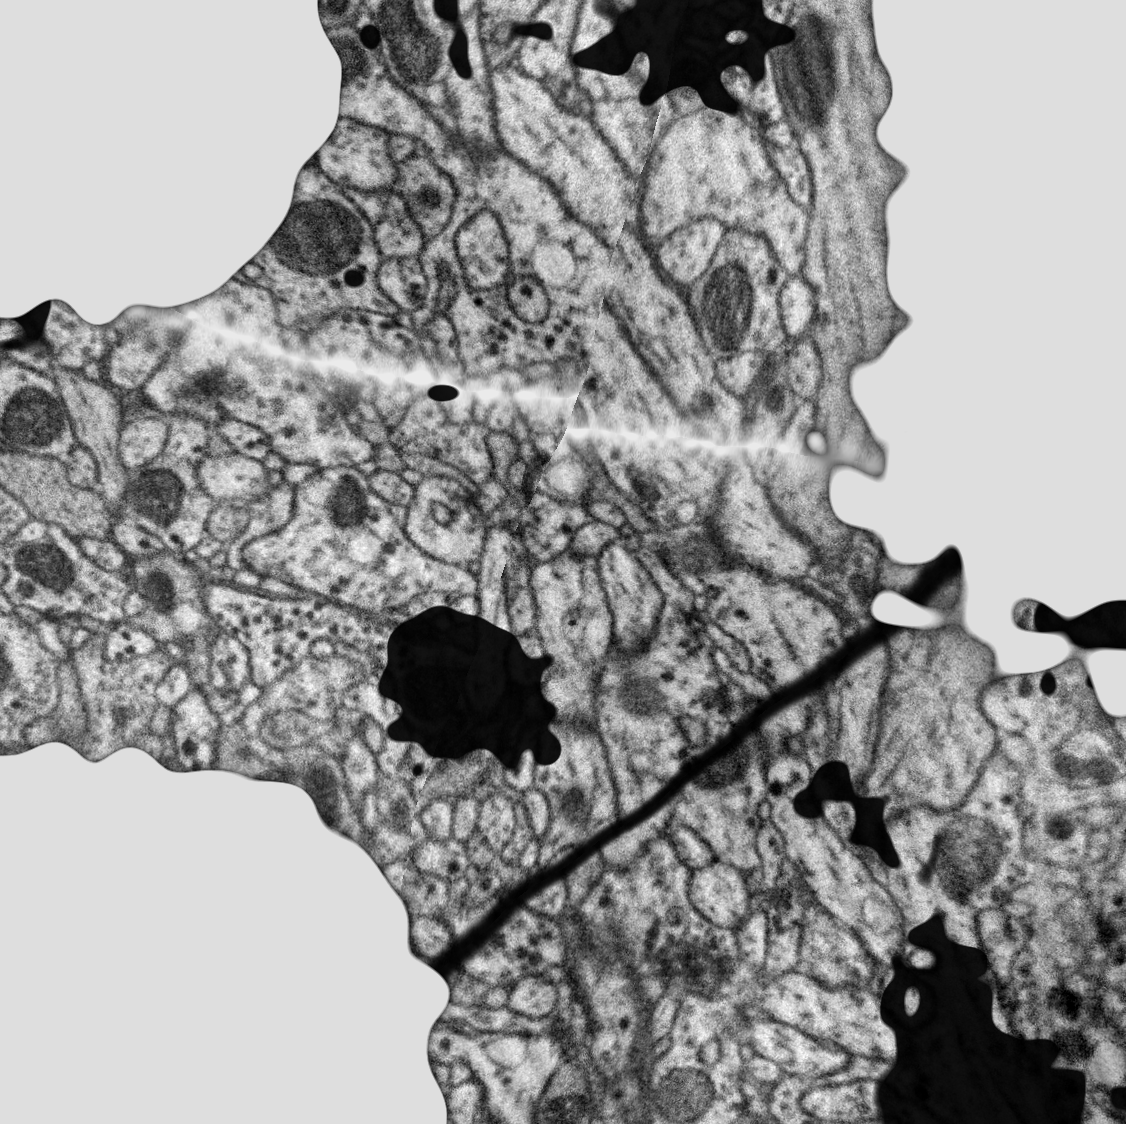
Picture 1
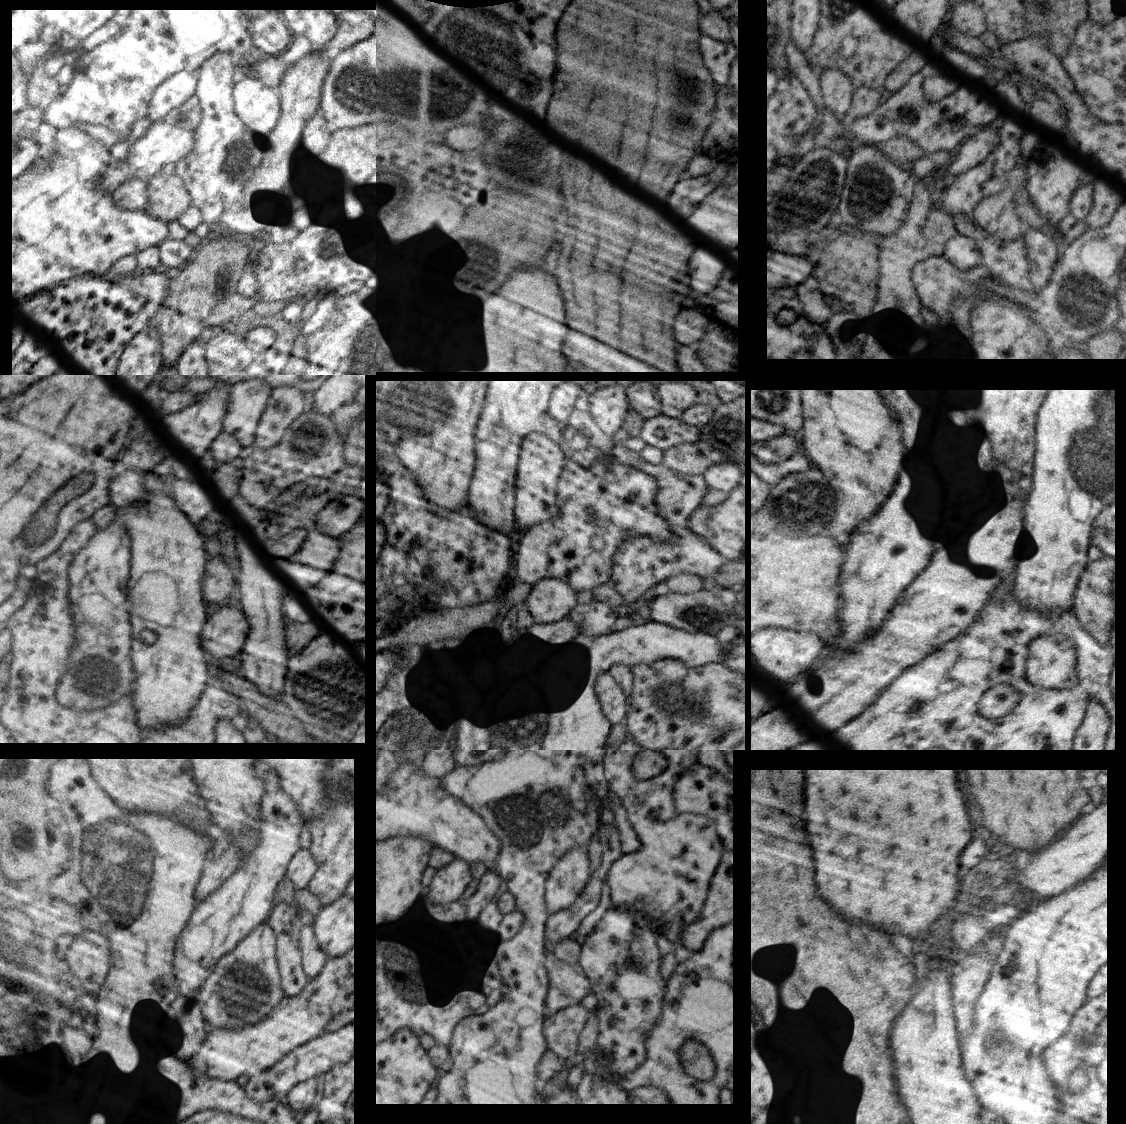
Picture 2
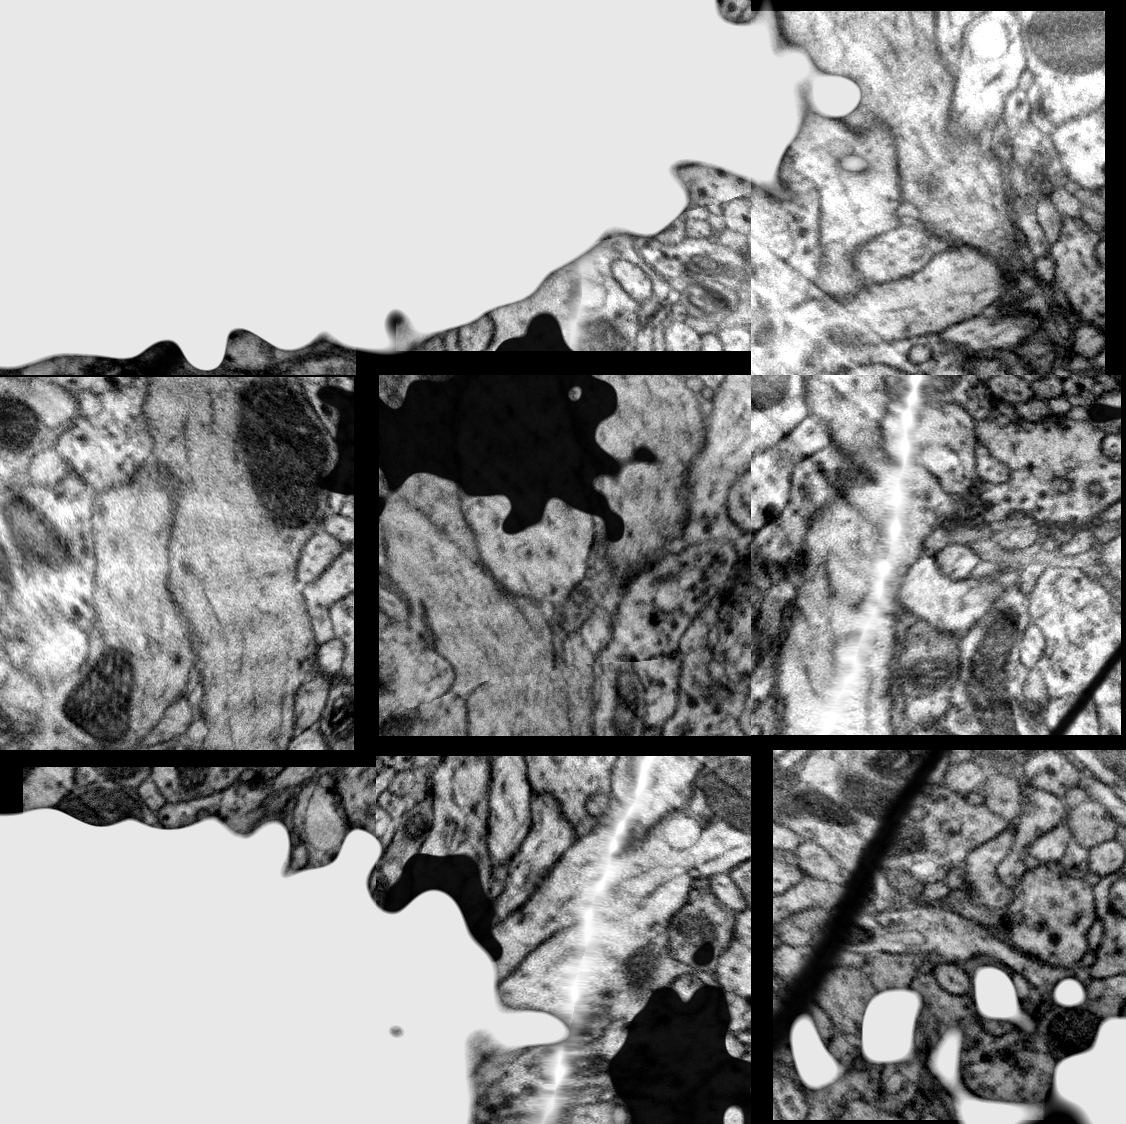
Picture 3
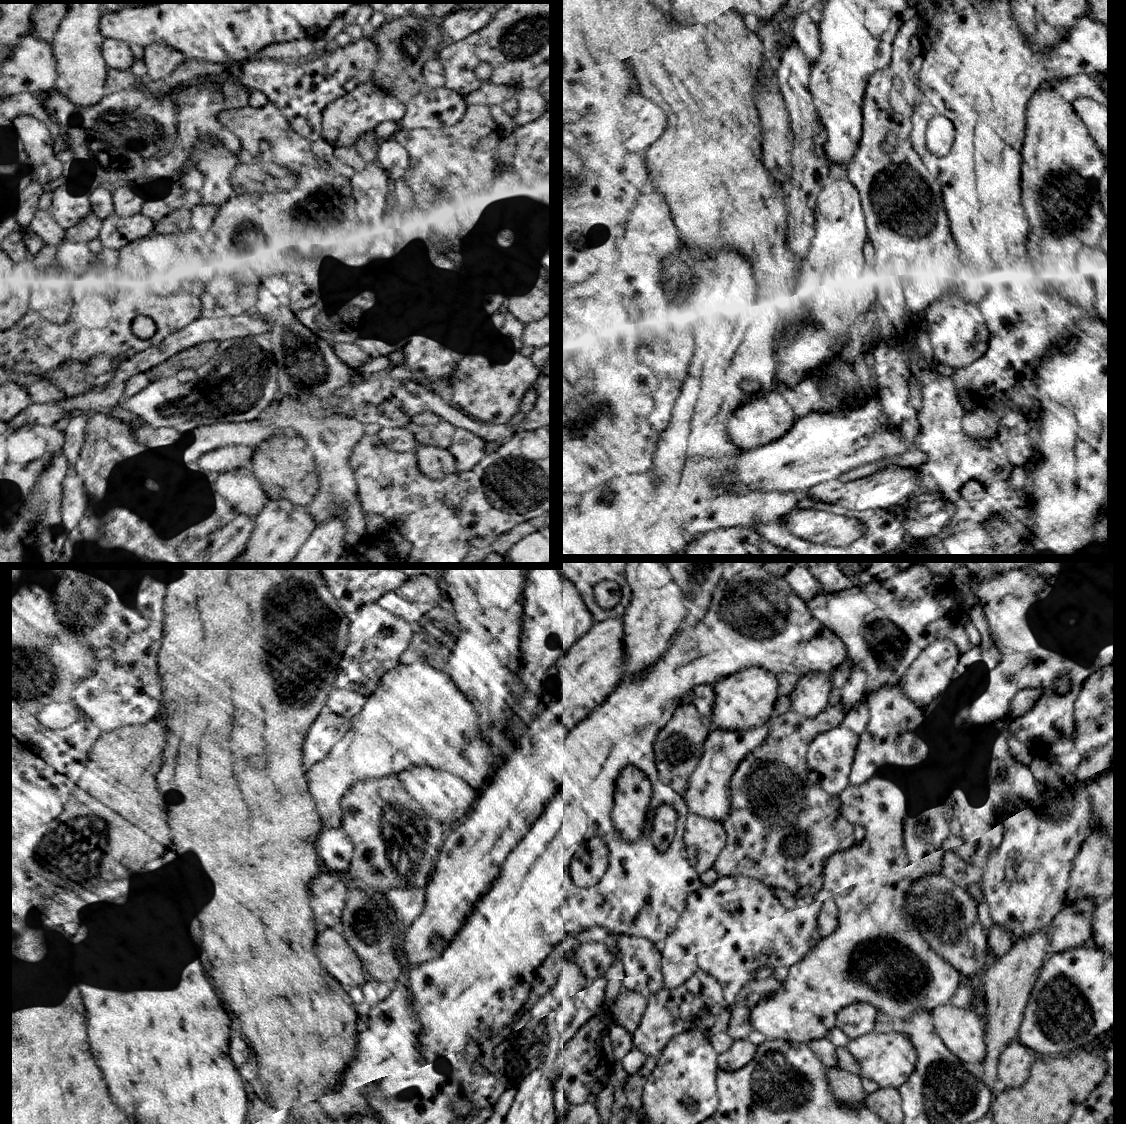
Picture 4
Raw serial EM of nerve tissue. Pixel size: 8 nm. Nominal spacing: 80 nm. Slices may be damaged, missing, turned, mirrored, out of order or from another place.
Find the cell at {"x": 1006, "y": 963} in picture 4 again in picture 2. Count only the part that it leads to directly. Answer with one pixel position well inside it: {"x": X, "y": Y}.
{"x": 302, "y": 87}

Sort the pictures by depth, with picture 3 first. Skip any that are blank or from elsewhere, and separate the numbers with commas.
3, 4, 1, 2

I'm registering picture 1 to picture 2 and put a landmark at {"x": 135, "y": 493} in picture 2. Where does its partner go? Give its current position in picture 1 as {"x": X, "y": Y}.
{"x": 597, "y": 531}

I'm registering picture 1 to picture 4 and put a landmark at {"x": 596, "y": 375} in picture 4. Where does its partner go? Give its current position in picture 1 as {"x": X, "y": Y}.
{"x": 1073, "y": 962}

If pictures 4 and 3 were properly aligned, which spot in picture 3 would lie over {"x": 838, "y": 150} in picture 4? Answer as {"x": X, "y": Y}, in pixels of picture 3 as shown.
{"x": 651, "y": 723}

